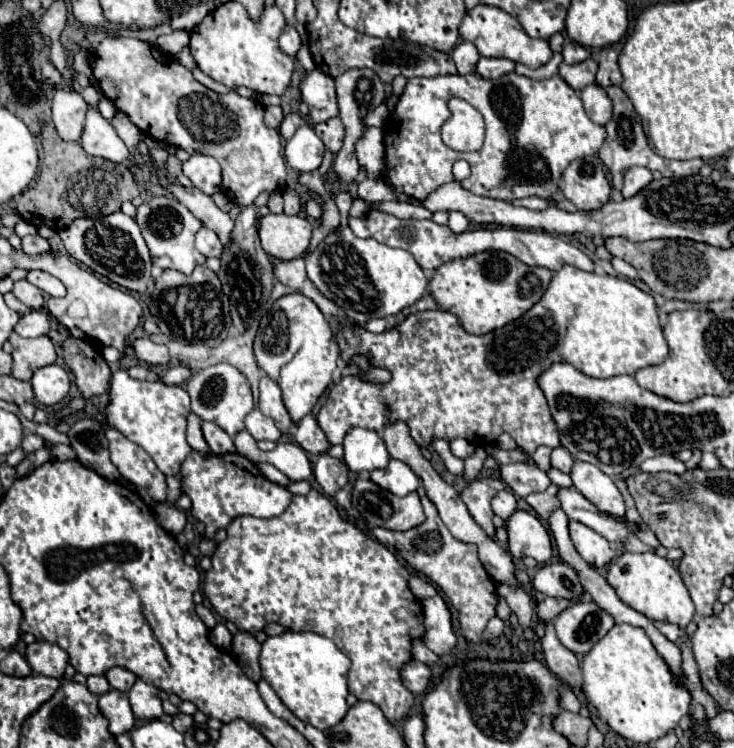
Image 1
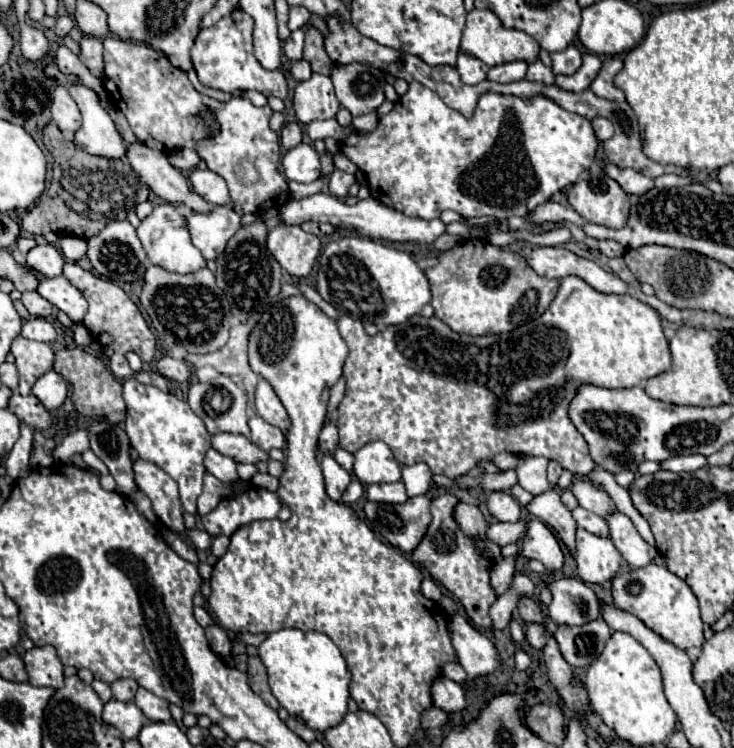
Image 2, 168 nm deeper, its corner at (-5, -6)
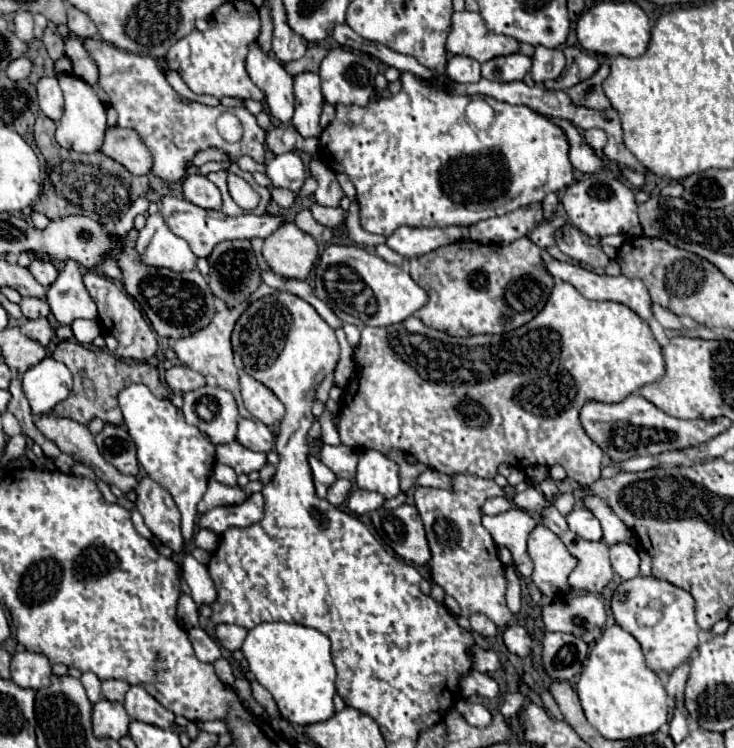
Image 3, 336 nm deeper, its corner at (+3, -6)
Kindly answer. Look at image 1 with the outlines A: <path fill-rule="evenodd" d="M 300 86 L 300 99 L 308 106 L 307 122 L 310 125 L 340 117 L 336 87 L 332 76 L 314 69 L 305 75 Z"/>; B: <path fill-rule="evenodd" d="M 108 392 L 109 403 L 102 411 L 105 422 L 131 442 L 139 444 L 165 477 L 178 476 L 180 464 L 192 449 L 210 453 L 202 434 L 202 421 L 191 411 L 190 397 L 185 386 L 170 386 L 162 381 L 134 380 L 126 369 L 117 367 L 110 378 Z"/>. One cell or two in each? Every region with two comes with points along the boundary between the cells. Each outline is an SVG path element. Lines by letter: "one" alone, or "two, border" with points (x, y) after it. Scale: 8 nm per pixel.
A: one
B: two, border (190, 410), (186, 416), (185, 439), (191, 449)

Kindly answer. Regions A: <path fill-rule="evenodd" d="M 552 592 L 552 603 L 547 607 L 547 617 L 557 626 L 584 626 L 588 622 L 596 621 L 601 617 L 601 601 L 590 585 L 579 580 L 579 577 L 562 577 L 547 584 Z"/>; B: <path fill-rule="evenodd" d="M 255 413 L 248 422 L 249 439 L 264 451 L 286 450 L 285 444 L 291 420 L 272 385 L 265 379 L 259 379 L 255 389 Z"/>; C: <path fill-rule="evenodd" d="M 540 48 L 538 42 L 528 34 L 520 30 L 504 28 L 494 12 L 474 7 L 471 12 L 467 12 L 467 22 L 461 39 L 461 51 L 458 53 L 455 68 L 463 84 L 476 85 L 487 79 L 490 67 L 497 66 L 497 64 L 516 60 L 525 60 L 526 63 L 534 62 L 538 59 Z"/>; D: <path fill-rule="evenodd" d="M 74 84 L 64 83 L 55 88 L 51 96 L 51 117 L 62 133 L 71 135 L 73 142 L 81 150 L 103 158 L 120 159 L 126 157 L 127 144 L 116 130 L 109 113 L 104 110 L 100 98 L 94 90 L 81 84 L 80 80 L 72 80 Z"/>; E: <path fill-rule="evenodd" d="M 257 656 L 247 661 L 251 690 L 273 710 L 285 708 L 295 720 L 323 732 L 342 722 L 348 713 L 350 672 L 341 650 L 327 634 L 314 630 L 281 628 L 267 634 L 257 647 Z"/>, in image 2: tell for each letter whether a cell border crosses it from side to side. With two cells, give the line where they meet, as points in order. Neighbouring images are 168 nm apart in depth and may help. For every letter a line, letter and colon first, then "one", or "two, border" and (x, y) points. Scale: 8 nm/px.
A: one
B: two, border (255, 413), (269, 423), (276, 425), (284, 433)
C: two, border (460, 51), (477, 57), (489, 67)
D: two, border (67, 86), (66, 89), (80, 112), (80, 125), (71, 135)
E: two, border (257, 654), (257, 657), (265, 667), (270, 691), (281, 707)

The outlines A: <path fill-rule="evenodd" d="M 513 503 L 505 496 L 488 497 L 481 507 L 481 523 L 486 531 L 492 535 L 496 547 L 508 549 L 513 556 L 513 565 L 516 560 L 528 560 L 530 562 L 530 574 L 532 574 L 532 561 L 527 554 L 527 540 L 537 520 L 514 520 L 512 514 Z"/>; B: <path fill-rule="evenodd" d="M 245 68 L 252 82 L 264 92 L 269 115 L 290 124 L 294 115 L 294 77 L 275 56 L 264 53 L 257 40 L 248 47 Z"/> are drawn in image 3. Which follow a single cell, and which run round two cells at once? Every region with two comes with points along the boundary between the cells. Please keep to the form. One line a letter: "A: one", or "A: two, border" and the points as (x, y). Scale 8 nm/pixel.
A: two, border (509, 510), (495, 515), (482, 514)
B: one

